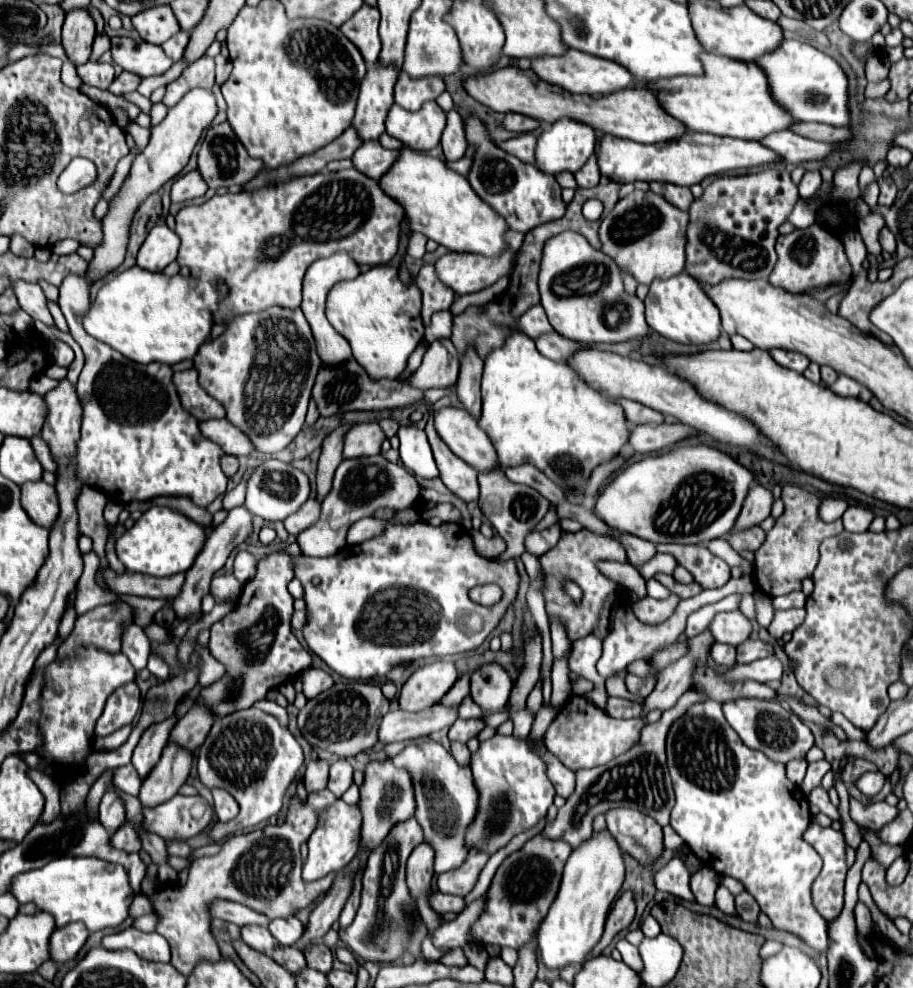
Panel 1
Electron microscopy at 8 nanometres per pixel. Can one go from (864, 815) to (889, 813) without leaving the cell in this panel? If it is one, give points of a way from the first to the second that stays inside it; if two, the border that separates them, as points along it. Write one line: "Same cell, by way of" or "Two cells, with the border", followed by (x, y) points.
Same cell, by way of (877, 811)

